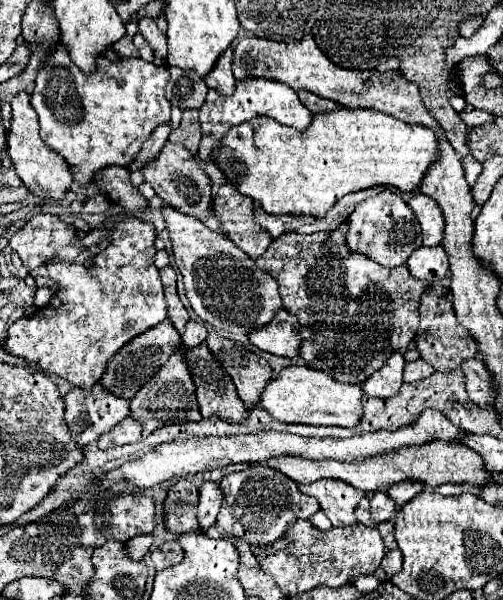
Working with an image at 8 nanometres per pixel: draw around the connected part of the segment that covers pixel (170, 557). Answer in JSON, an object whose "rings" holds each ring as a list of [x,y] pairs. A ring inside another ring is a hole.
{"rings":[[[175,540],[165,542],[163,546],[159,546],[151,552],[151,562],[153,562],[155,570],[165,570],[173,564],[179,564],[181,558],[183,558],[183,550],[181,550],[179,542],[175,542]]]}

